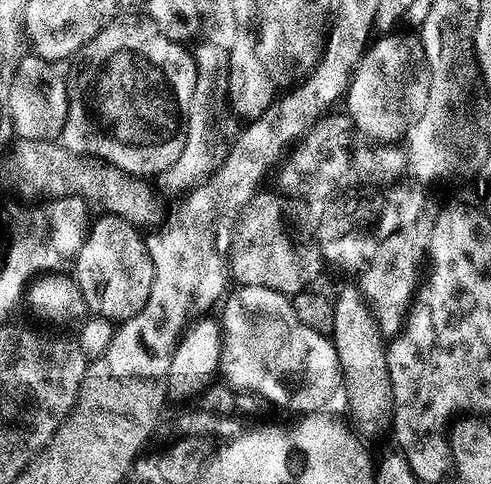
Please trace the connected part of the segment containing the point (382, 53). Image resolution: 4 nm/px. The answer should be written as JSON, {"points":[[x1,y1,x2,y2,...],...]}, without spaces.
{"points":[[390,34,381,37,376,45,373,43,365,51,363,60,353,71,352,83,349,84,346,93,346,101,348,100,346,112,351,116,356,131,369,141,381,140,379,143,384,146,403,141,407,137,412,123,419,118,422,110,426,110,426,97,430,95,430,74,419,39,415,35,398,35]]}

